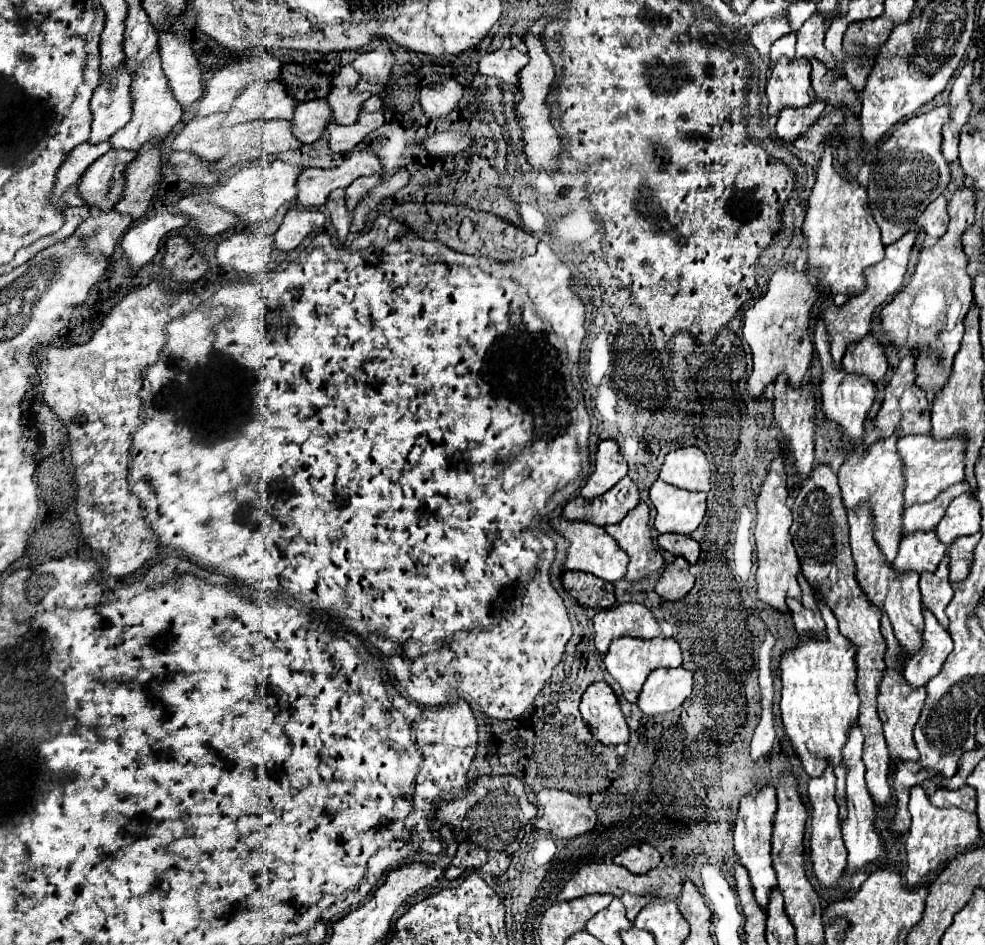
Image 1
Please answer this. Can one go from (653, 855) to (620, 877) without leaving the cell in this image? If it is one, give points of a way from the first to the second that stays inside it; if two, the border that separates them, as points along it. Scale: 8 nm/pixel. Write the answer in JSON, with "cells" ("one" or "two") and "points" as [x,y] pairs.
{"cells":"two","points":[[613,863],[623,866],[632,871],[632,874],[637,875],[647,874],[650,870],[656,868]]}

